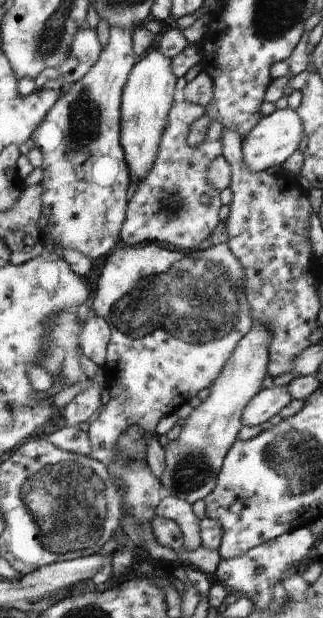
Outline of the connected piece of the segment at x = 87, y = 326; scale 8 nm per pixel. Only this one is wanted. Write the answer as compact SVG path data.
M88 315L82 321L78 336L81 353L98 366L107 363L107 348L110 346L110 326L100 316Z

